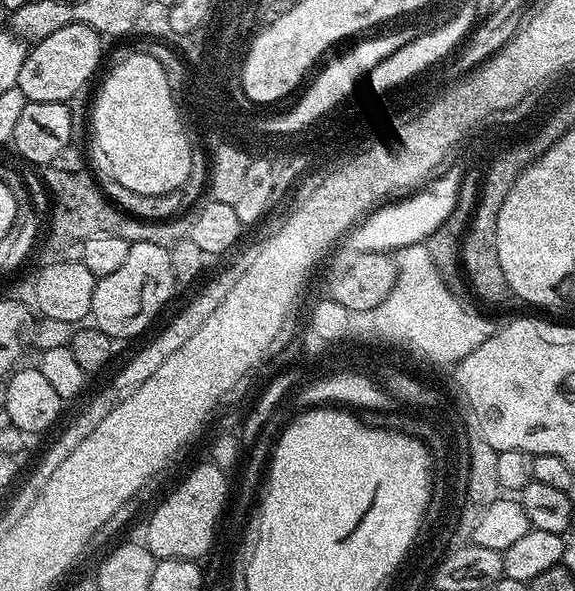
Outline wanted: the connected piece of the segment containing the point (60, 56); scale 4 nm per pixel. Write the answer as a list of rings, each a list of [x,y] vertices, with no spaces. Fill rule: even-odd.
[[[71,23],[68,27],[60,27],[60,31],[52,31],[52,35],[29,50],[16,88],[26,96],[27,101],[73,102],[73,97],[93,79],[102,61],[102,44],[102,34],[81,23]]]

